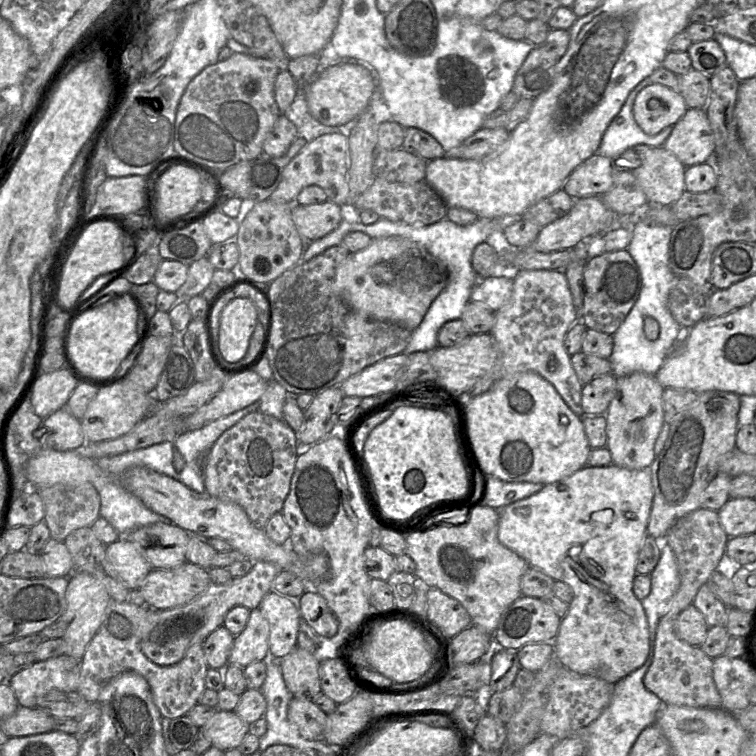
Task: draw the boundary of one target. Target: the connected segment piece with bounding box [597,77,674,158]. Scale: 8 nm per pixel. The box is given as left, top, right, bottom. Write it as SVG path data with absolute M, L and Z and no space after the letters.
M650 78L641 81L628 95L619 113L614 117L603 134L598 154L612 158L635 145L661 147L672 133L674 125L664 128L656 135L646 134L636 123L633 106L640 91L652 84Z

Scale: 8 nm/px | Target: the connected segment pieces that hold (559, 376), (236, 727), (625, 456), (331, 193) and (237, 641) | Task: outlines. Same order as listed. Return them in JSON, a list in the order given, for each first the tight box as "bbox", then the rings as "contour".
[{"bbox":[469,270,586,419],"contour":[[[522,270],[513,273],[513,293],[508,303],[495,312],[495,323],[491,330],[499,348],[499,360],[494,369],[482,378],[469,392],[476,397],[487,392],[497,381],[523,372],[535,372],[548,380],[561,395],[571,410],[582,419],[586,415],[582,408],[583,384],[571,363],[571,356],[564,345],[566,334],[578,320],[578,311],[573,305],[567,278],[562,270]]]},{"bbox":[201,710,249,751],"contour":[[[217,710],[201,729],[212,746],[226,751],[240,746],[249,733],[249,726],[235,711]]]},{"bbox":[606,372,665,469],"contour":[[[644,372],[616,377],[617,391],[606,412],[607,448],[612,464],[628,469],[649,469],[656,455],[655,441],[665,422],[663,409],[664,387],[655,375]]]},{"bbox":[270,133,349,206],"contour":[[[341,133],[324,134],[307,145],[285,167],[281,181],[271,194],[270,200],[293,205],[302,189],[309,185],[321,187],[327,194],[327,200],[339,206],[347,206],[349,196],[348,185],[349,148],[348,138]]]},{"bbox":[228,608,269,667],"contour":[[[260,608],[250,611],[243,631],[234,637],[228,664],[245,667],[256,661],[269,658],[269,637],[267,620]]]}]

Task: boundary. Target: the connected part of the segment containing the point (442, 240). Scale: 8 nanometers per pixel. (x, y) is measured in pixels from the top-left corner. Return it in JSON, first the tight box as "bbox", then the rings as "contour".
{"bbox":[302,210,505,355],"contour":[[[346,210],[346,217],[335,230],[308,243],[302,261],[309,261],[328,248],[340,245],[346,234],[355,231],[363,232],[371,239],[402,236],[421,244],[432,256],[446,265],[449,273],[448,283],[434,299],[420,325],[412,332],[411,340],[403,353],[410,355],[415,352],[431,351],[438,346],[438,333],[441,327],[448,321],[460,319],[465,306],[471,301],[472,290],[479,281],[471,264],[475,247],[486,242],[493,232],[504,229],[505,222],[502,219],[479,217],[473,224],[461,226],[446,217],[430,225],[413,225],[379,218],[376,223],[365,225],[361,223],[358,213],[348,214]]]}

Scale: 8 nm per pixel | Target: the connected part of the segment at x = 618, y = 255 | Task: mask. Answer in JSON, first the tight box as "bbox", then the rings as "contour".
{"bbox":[580,249,642,335],"contour":[[[627,249],[611,252],[595,251],[584,267],[584,300],[580,320],[587,329],[614,335],[637,301],[642,278]]]}

